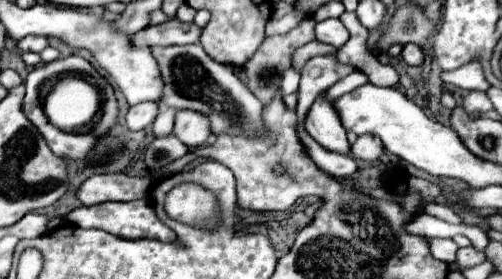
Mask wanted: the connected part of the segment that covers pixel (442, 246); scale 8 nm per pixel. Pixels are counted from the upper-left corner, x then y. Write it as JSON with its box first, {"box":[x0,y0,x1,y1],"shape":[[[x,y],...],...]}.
{"box":[426,237,458,263],"shape":[[[428,237],[426,239],[428,245],[430,245],[430,253],[444,261],[444,263],[450,263],[456,259],[456,251],[458,251],[458,245],[452,241],[452,239],[438,239],[438,237]]]}

